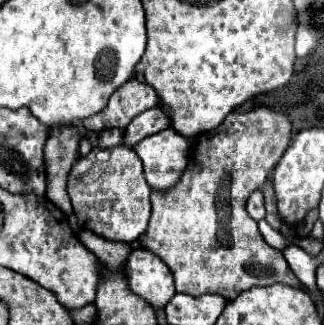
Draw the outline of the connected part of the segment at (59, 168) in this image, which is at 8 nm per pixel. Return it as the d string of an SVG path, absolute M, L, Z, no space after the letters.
M66 127L66 131L50 131L44 147L48 175L46 199L62 209L66 215L72 213L72 205L66 193L66 179L72 163L78 159L78 141L80 133L74 127Z

